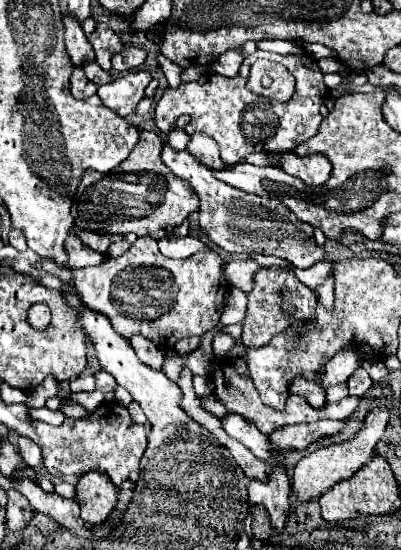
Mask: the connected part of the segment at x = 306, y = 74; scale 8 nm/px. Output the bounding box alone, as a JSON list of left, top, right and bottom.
[155,51,329,165]

